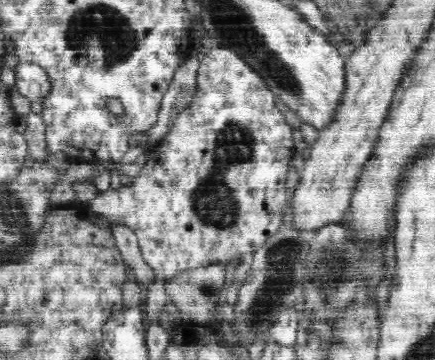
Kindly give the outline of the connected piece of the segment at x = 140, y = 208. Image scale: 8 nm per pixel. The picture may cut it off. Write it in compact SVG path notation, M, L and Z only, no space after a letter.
M215 44L206 54L199 57L200 66L196 77L196 95L192 99L192 103L178 113L174 127L166 133L163 138L163 147L157 159L153 159L146 165L146 169L142 170L142 175L133 179L132 185L126 186L116 185L115 188L99 193L92 201L90 211L100 215L103 223L114 225L119 223L125 225L134 231L137 235L139 248L146 265L149 265L157 277L168 280L172 276L178 275L179 272L186 269L207 266L216 263L228 263L230 257L236 255L246 255L246 253L254 253L262 247L271 235L278 231L278 227L282 224L284 210L287 209L286 195L286 179L288 179L288 171L290 171L290 161L292 161L293 153L296 151L294 140L292 140L292 127L286 124L282 112L276 108L274 93L268 88L268 84L261 78L258 73L238 52L232 48L217 47Z

